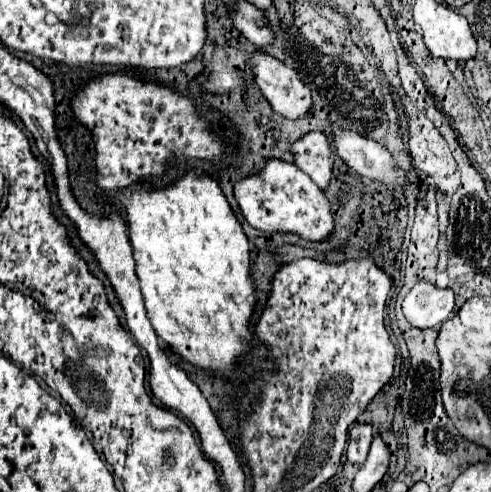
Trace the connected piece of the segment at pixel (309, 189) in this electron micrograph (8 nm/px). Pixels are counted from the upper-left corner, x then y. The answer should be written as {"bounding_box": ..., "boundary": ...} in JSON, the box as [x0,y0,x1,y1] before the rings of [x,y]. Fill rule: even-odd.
{"bounding_box":[234,158,334,240],"boundary":[[[268,158],[262,170],[236,180],[234,196],[248,224],[260,232],[296,232],[308,240],[324,240],[334,228],[324,192],[294,162]]]}

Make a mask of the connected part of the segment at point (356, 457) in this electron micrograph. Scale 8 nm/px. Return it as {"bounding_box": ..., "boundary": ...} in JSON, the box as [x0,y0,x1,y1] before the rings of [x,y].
{"bounding_box":[346,424,374,464],"boundary":[[[358,424],[358,426],[354,426],[350,430],[350,434],[348,434],[348,448],[346,448],[348,462],[364,464],[372,440],[374,440],[374,430],[372,430],[370,424]]]}

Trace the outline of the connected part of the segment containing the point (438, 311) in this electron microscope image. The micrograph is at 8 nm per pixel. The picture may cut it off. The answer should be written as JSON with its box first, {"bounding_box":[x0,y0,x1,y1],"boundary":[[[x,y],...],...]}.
{"bounding_box":[402,282,454,328],"boundary":[[[418,282],[402,300],[402,312],[414,328],[434,328],[444,324],[454,308],[454,292]]]}

